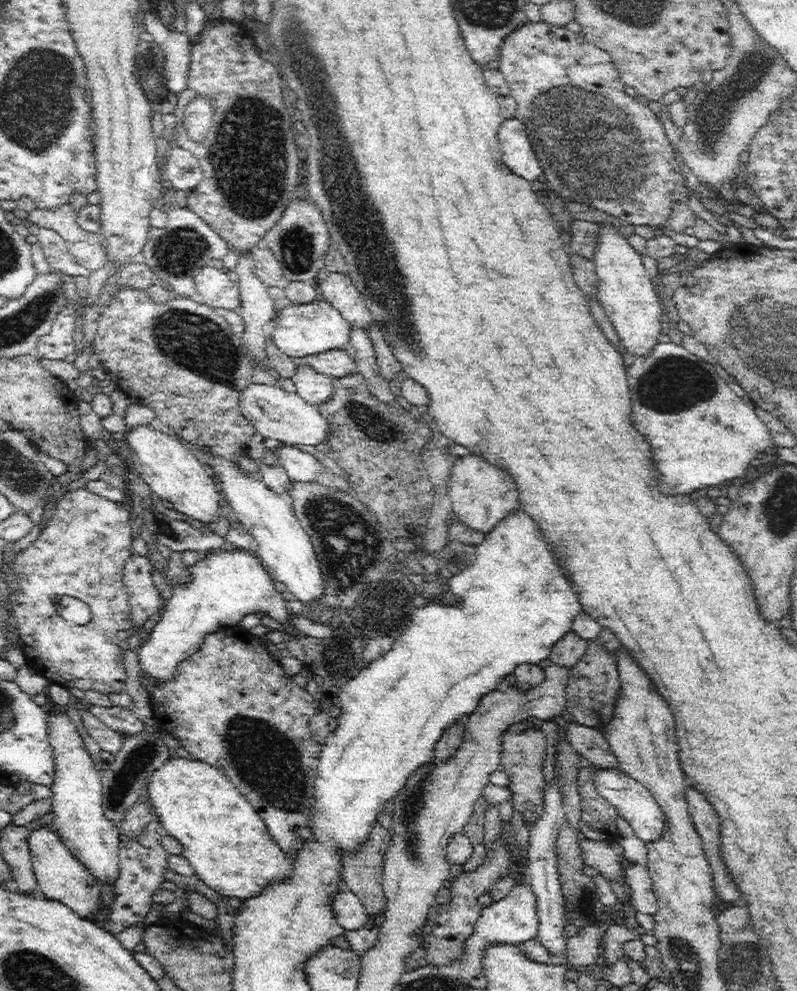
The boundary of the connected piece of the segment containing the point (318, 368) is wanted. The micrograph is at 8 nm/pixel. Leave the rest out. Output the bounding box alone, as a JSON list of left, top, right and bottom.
[295,349,357,378]

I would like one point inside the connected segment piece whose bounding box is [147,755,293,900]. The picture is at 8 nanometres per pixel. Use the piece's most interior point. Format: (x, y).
(225, 841)

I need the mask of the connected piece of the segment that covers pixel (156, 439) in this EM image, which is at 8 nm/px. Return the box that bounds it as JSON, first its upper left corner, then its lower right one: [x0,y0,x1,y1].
[126,424,221,525]

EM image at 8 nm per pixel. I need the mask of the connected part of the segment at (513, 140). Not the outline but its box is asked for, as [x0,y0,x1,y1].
[497,117,543,180]

